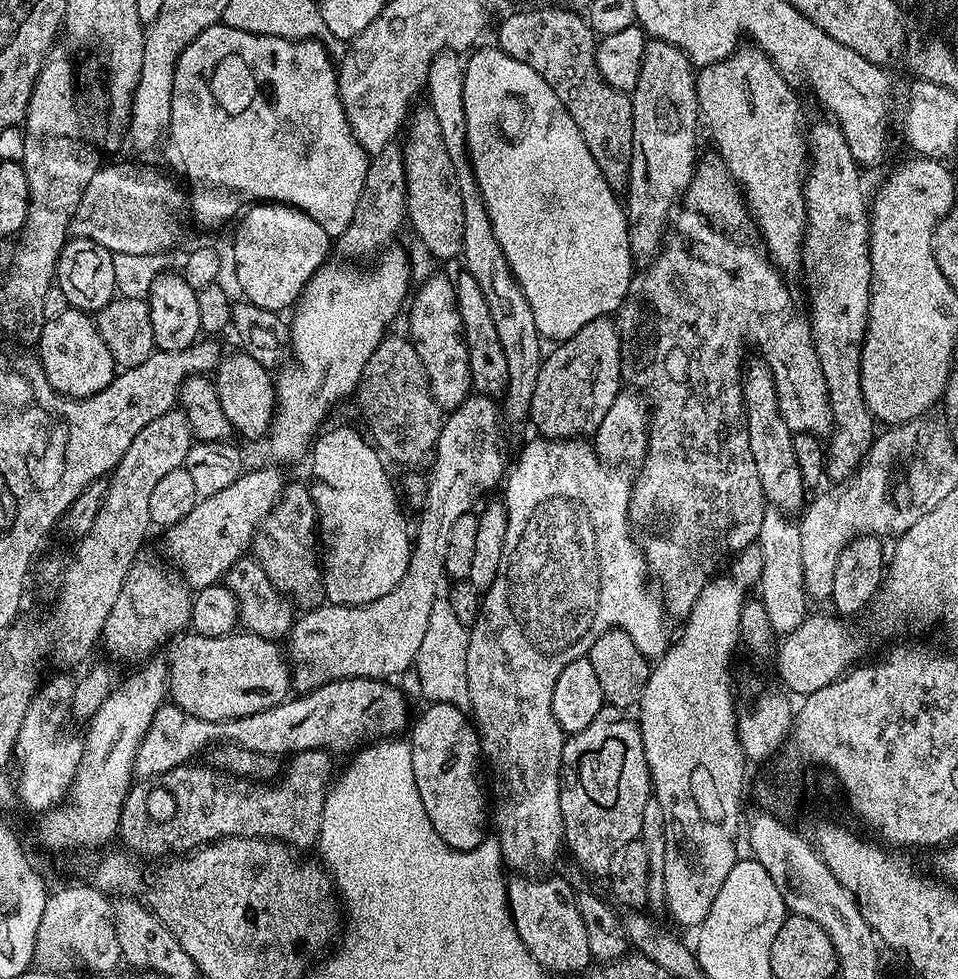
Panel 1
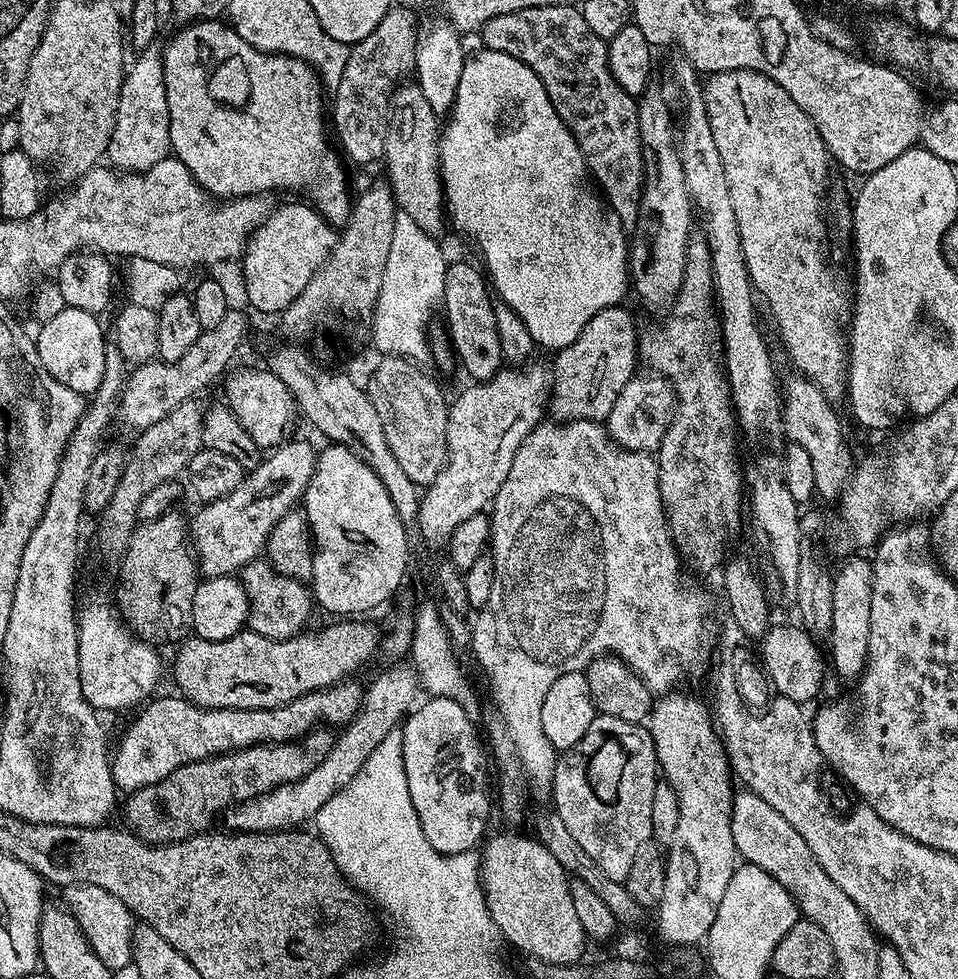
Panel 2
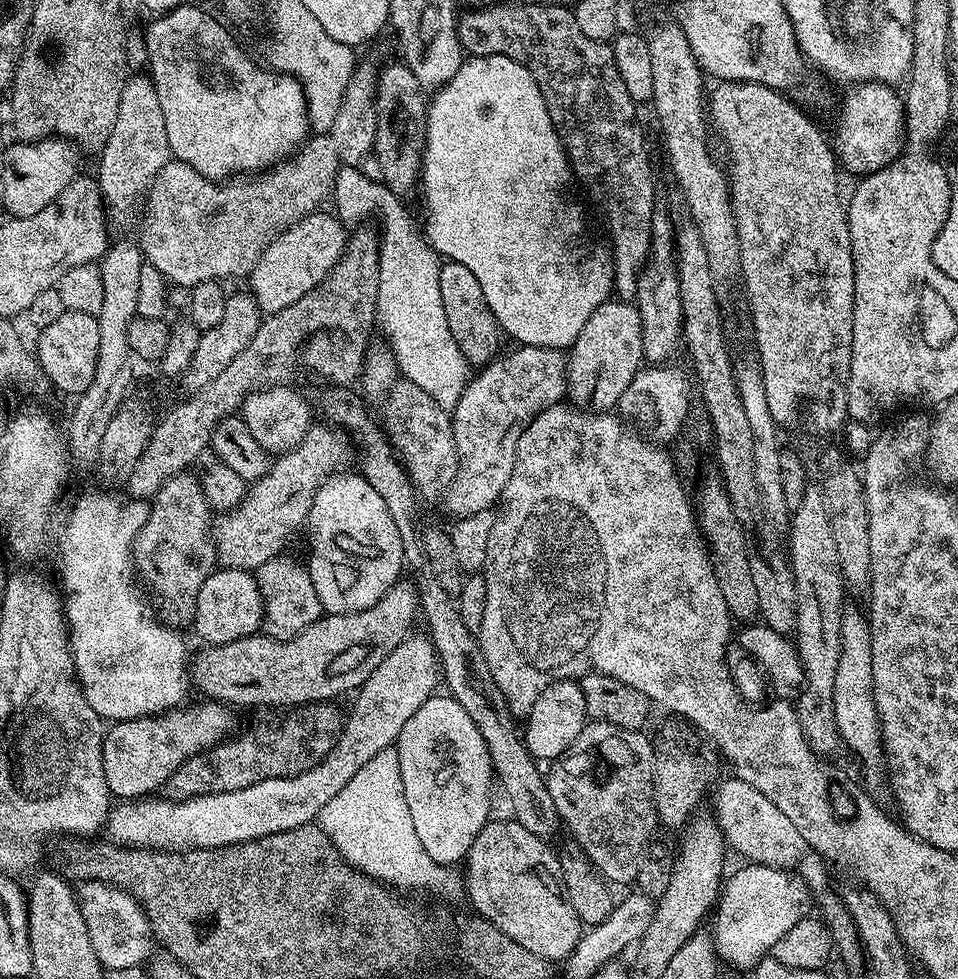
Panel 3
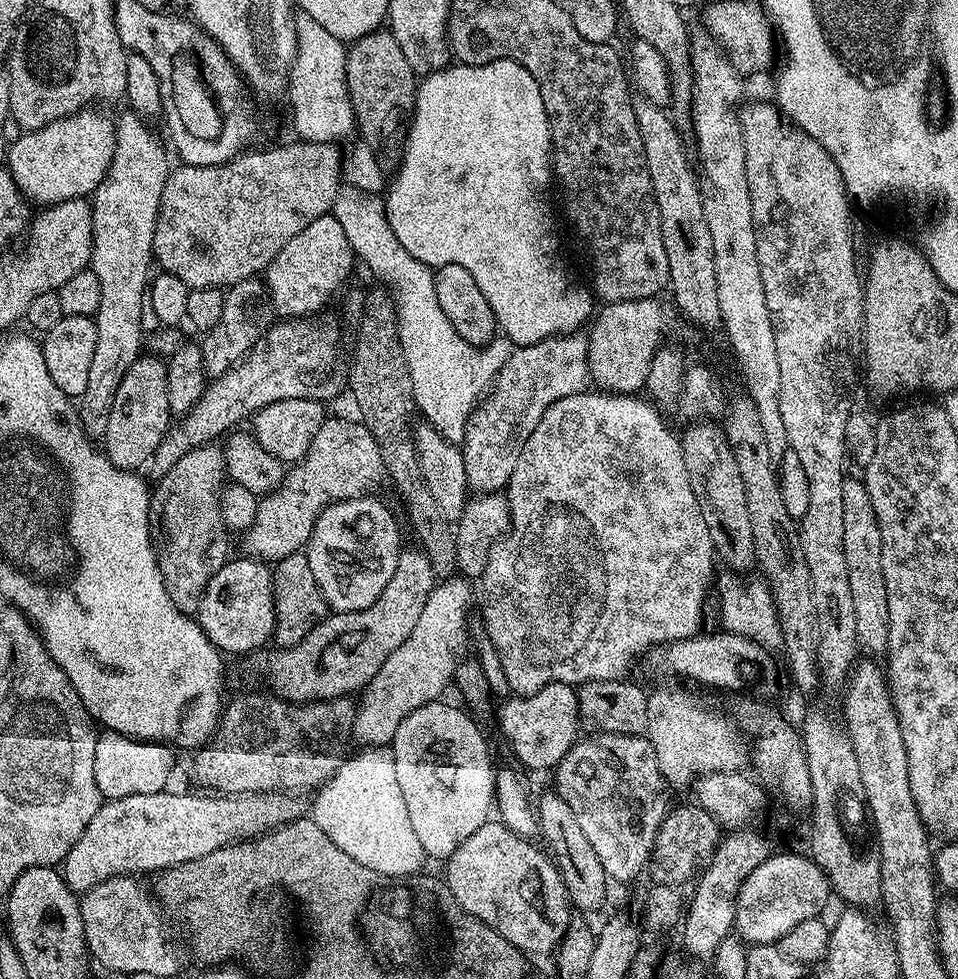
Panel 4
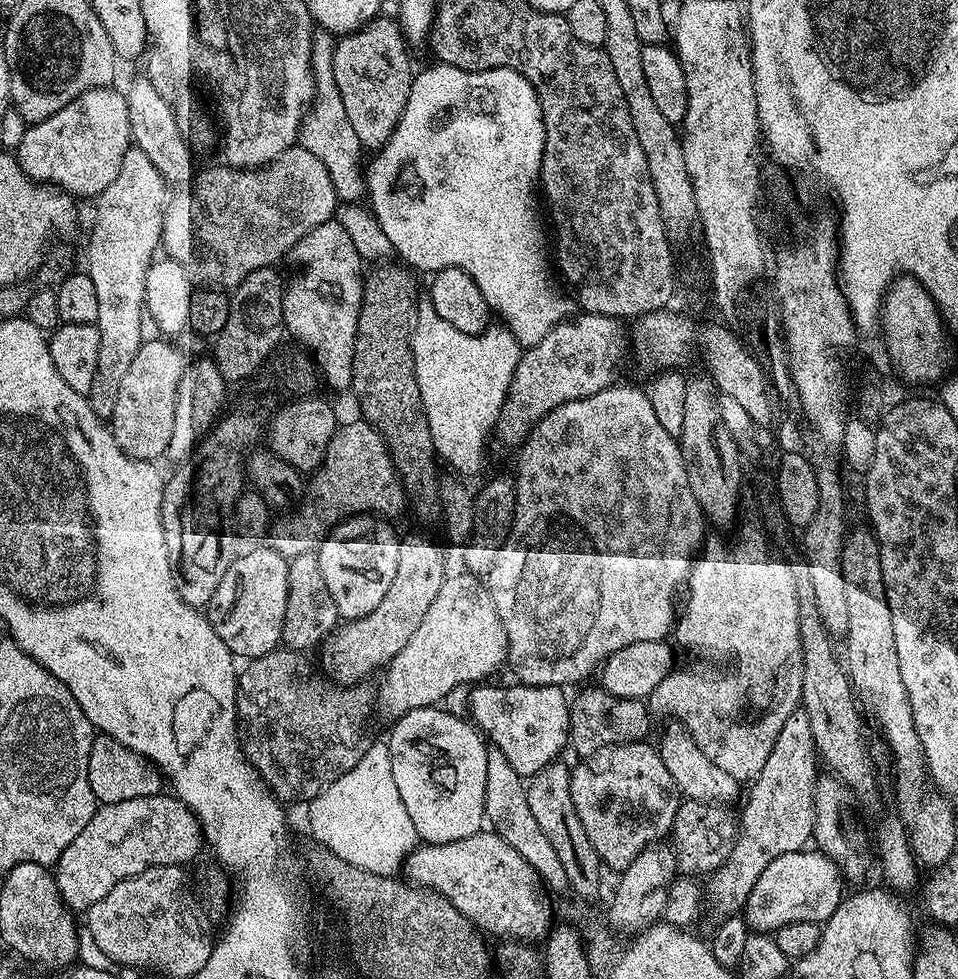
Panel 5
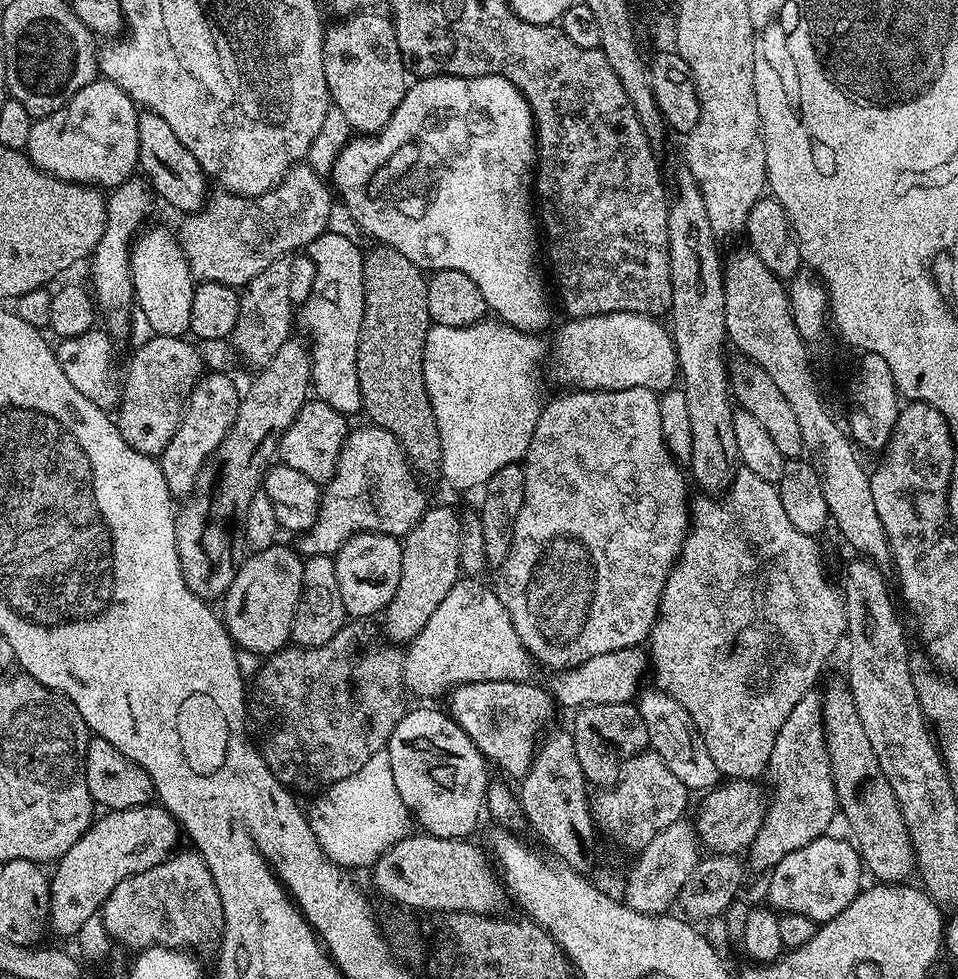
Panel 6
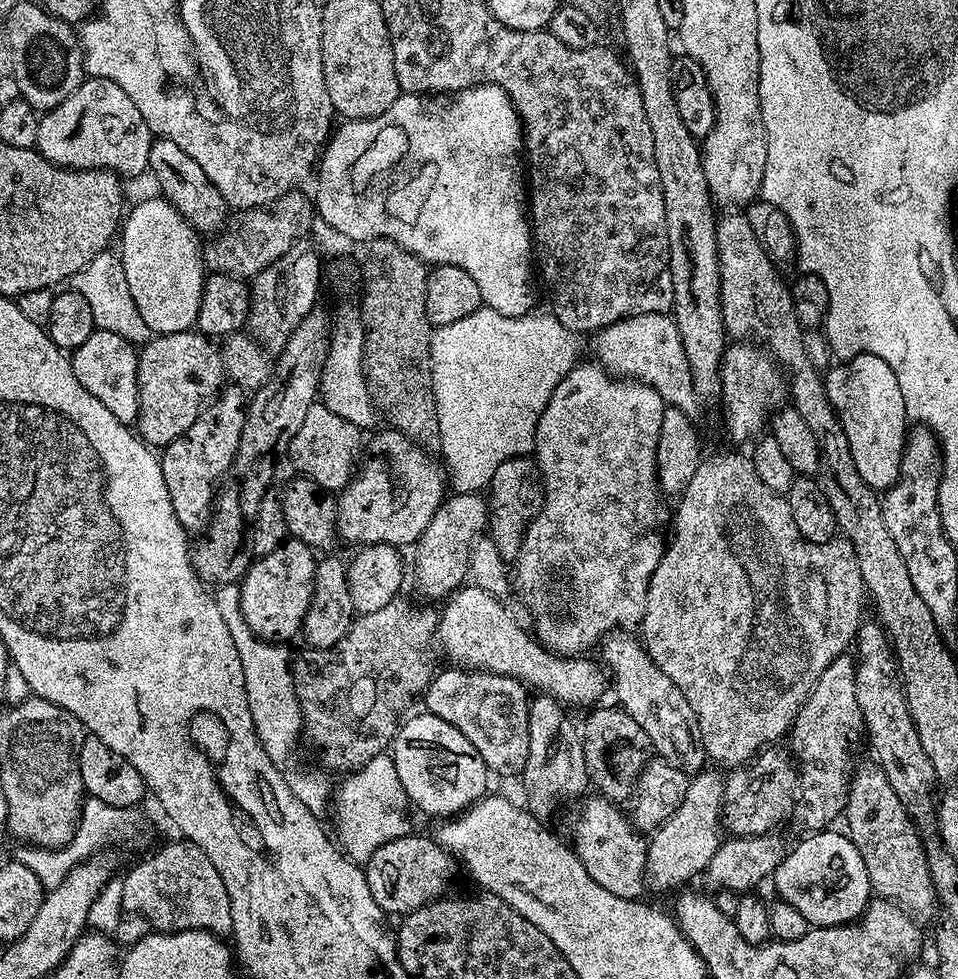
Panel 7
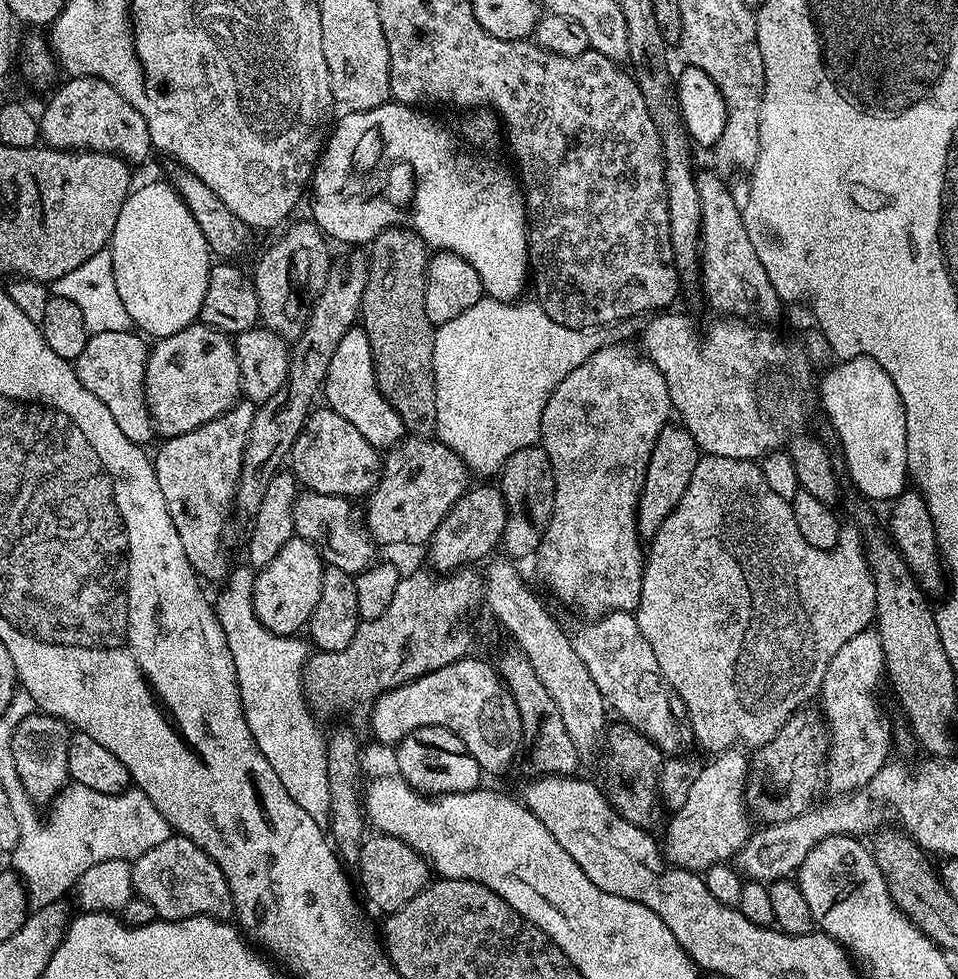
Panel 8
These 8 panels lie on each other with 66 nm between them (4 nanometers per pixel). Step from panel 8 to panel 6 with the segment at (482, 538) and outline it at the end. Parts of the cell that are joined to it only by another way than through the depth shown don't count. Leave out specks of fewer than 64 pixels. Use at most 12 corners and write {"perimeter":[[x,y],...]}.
{"perimeter":[[429,507],[402,540],[384,632],[407,645],[461,579],[461,517]]}

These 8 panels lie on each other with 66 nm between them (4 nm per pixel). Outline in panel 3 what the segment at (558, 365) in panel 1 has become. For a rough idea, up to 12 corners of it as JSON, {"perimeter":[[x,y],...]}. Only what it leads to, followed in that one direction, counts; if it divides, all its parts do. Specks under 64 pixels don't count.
{"perimeter":[[610,298],[567,349],[567,399],[615,409],[644,363],[639,308]]}

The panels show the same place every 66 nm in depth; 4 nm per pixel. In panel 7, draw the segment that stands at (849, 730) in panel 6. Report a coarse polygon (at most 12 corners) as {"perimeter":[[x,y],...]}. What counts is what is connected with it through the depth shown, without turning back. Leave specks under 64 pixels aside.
{"perimeter":[[879,764],[855,769],[847,835],[877,897],[937,915],[918,825]]}

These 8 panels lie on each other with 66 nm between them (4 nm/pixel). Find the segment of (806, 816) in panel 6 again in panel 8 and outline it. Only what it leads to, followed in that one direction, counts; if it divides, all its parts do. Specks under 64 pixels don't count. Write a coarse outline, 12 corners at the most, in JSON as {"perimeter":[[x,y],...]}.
{"perimeter":[[882,638],[830,658],[818,704],[826,788],[854,793],[889,763],[894,728],[876,691]]}

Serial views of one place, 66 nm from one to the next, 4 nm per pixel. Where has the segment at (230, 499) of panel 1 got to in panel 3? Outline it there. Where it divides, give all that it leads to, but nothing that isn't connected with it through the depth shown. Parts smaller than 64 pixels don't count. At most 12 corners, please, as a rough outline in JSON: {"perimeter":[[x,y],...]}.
{"perimeter":[[313,423],[236,508],[215,517],[221,568],[252,572],[308,522],[320,485],[354,456]]}

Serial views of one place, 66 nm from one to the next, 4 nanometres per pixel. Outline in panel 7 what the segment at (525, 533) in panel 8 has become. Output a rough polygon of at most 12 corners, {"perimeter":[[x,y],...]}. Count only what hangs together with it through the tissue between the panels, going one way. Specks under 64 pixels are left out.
{"perimeter":[[535,459],[494,470],[487,535],[505,562],[520,553],[526,525],[544,505]]}

